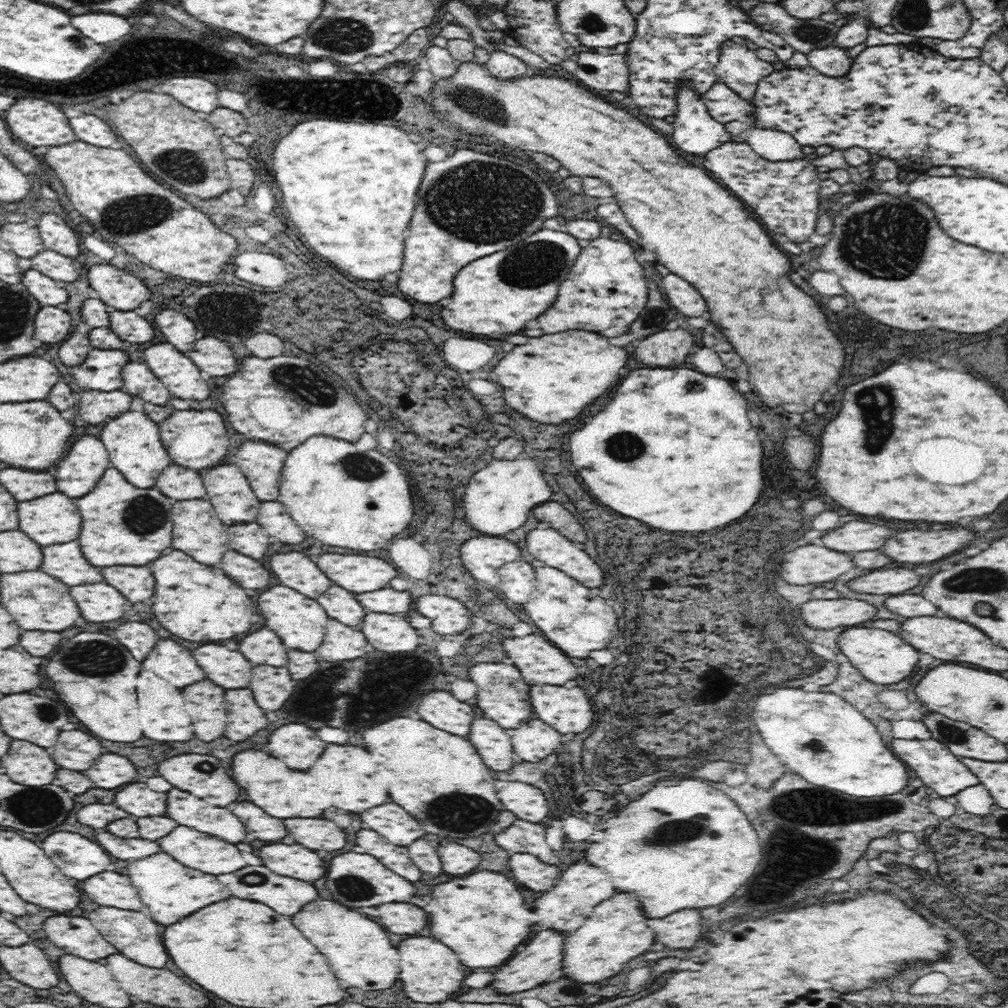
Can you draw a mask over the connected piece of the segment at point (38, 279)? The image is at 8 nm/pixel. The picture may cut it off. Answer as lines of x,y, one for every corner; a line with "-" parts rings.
34,268
24,272
22,284
40,302
40,306
56,306
56,308
62,306
64,308
68,302
68,292
64,290
64,286

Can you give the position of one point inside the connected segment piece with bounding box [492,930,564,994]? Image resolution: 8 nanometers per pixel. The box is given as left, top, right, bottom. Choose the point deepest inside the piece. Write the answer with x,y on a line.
541,960

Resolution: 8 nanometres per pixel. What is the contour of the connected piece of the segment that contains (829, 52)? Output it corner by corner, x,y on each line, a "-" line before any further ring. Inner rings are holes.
826,46
826,48
816,48
808,52
810,66
816,68
820,74
830,76
830,78
842,78
848,74
852,66
852,58
848,56
848,50
838,48
838,46

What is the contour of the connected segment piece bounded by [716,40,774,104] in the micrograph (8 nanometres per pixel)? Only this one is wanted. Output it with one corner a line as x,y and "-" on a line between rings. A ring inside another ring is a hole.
732,40
720,44
720,62
716,66
716,76
748,104
752,104
758,82
772,72
774,66
764,62
754,50
748,50

